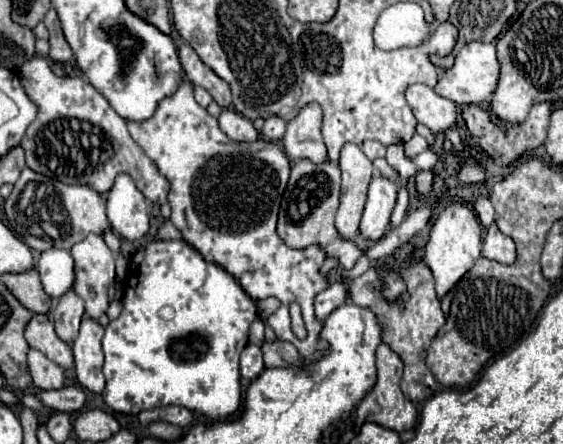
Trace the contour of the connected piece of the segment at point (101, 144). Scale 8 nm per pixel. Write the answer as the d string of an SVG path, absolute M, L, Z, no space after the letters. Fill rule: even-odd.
M32 57L20 67L20 79L28 97L38 105L38 115L20 143L26 151L26 165L32 171L66 185L88 185L98 193L108 193L114 185L114 177L126 173L134 177L138 189L150 203L166 203L168 181L158 173L154 161L134 143L126 121L84 77L58 77L52 73L46 57ZM84 125L90 127L90 149L82 145Z

